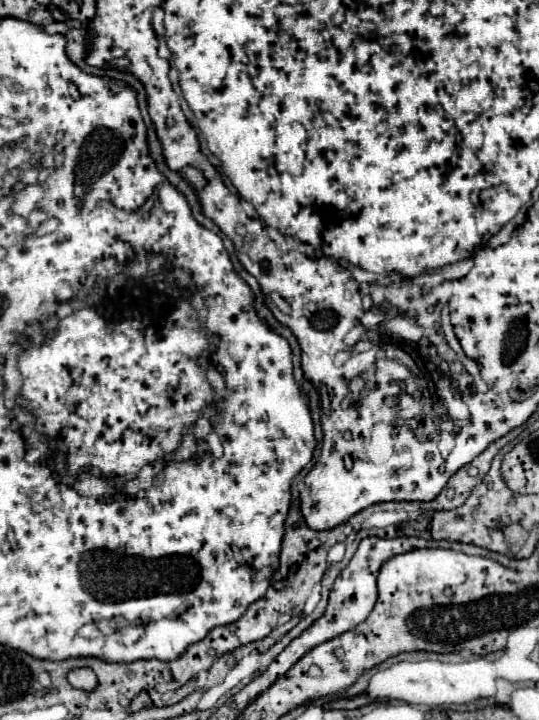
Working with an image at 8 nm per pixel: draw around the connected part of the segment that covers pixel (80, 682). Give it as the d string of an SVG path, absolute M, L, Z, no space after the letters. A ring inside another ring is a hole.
M83 667L83 669L73 669L69 675L67 675L67 679L69 679L69 683L75 687L75 689L79 689L79 691L93 691L99 683L97 683L97 675L91 671L91 669L87 669L87 667Z

